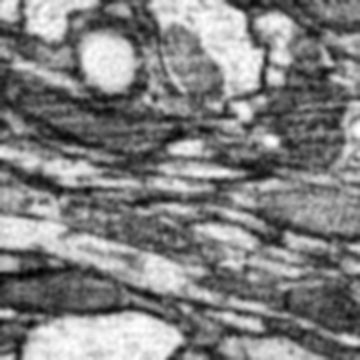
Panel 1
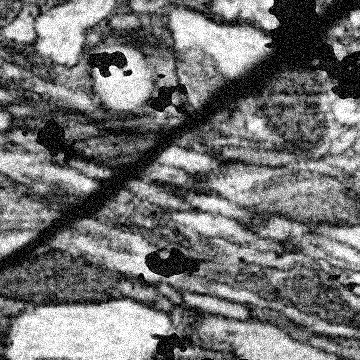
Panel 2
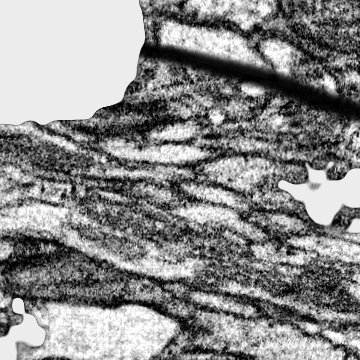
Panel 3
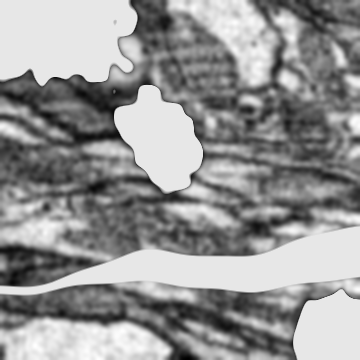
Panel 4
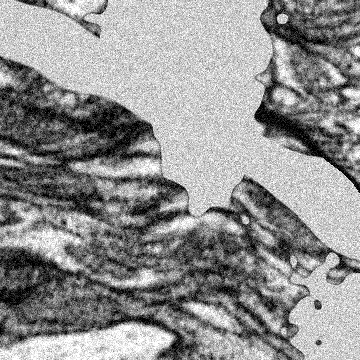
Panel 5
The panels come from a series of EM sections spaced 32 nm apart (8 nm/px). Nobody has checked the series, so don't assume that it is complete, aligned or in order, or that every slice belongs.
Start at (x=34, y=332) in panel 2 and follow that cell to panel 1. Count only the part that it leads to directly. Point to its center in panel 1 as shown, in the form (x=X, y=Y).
(x=118, y=342)

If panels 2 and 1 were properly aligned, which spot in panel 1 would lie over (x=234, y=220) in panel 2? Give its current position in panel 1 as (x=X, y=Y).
(x=239, y=226)

